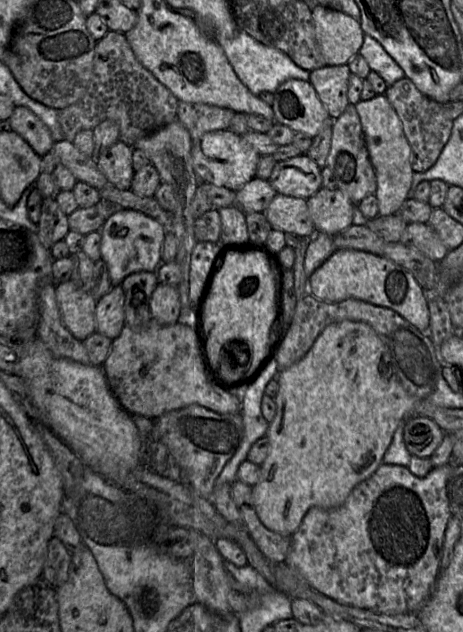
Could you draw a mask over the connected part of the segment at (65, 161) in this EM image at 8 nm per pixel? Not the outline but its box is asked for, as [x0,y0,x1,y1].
[49,140,108,190]

